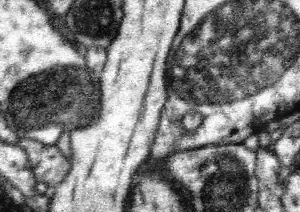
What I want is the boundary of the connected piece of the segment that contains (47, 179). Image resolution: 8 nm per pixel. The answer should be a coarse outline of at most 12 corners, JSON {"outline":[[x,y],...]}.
{"outline":[[70,132],[44,147],[21,136],[37,182],[57,187],[72,162]]}

